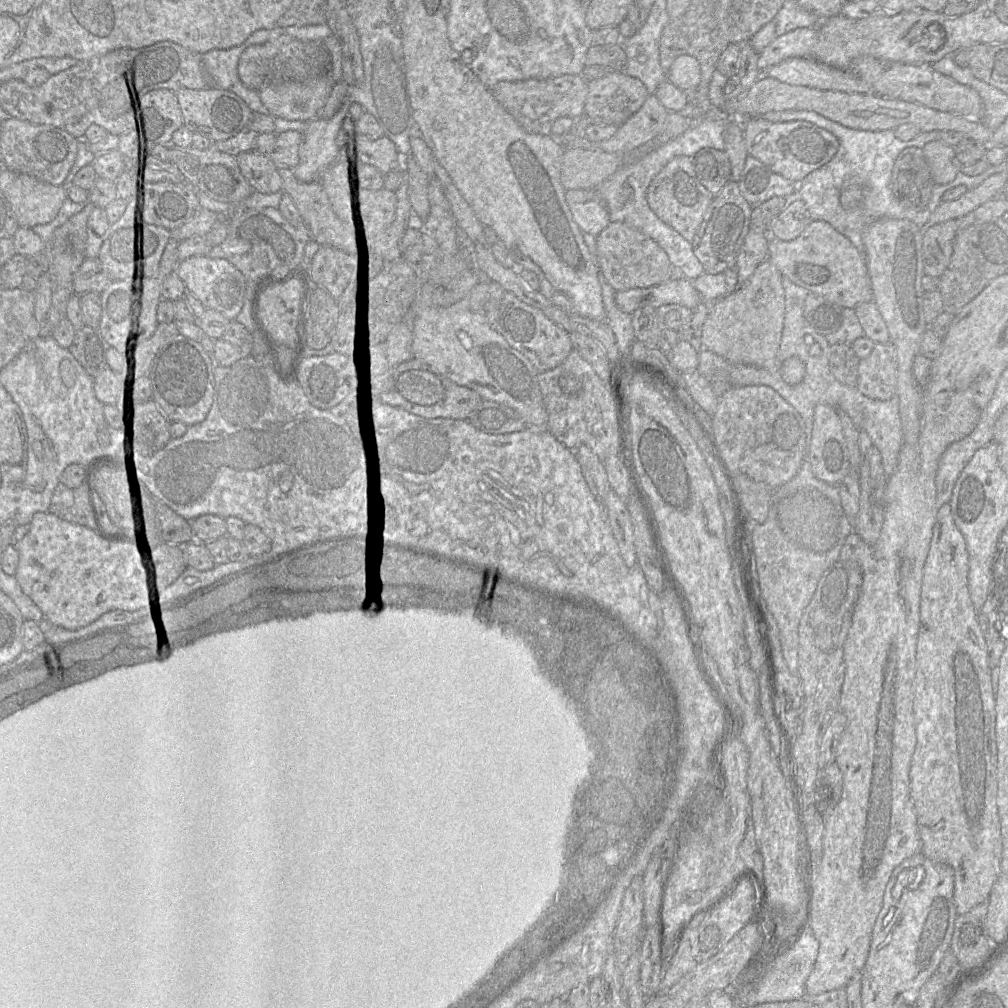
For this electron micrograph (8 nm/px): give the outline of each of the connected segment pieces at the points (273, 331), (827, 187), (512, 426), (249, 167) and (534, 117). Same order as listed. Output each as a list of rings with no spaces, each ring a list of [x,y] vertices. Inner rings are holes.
[[[297,279],[281,285],[268,288],[260,297],[259,314],[266,330],[271,334],[274,342],[278,346],[284,345],[290,348],[291,353],[295,353],[299,347],[299,327],[302,314],[304,292],[301,283]]]
[[[786,110],[765,113],[762,118],[770,122],[807,121],[832,133],[839,141],[839,148],[833,158],[820,168],[808,174],[798,185],[796,196],[801,199],[809,212],[810,218],[823,220],[829,223],[835,230],[847,237],[852,244],[864,254],[863,234],[865,229],[874,221],[881,218],[907,219],[922,227],[929,220],[931,214],[942,202],[943,194],[957,186],[965,186],[967,190],[973,190],[992,175],[1006,171],[1007,162],[989,166],[978,176],[969,177],[959,169],[955,179],[945,185],[934,184],[932,197],[923,211],[914,211],[901,206],[891,190],[892,169],[898,155],[909,147],[923,147],[935,140],[939,140],[939,131],[920,132],[910,141],[901,141],[894,130],[865,131],[845,127],[835,121],[808,110]],[[851,177],[862,179],[864,197],[862,201],[851,209],[844,209],[840,203],[840,192],[845,180]]]
[[[482,400],[466,420],[488,434],[519,432],[527,427],[526,422],[515,410],[491,400]]]
[[[253,149],[235,157],[242,175],[254,191],[263,194],[283,192],[278,168],[269,156],[260,154]]]
[[[566,74],[544,80],[501,81],[489,89],[525,131],[553,136],[552,125],[558,118],[567,116],[577,119],[584,113],[588,82],[581,75]]]

